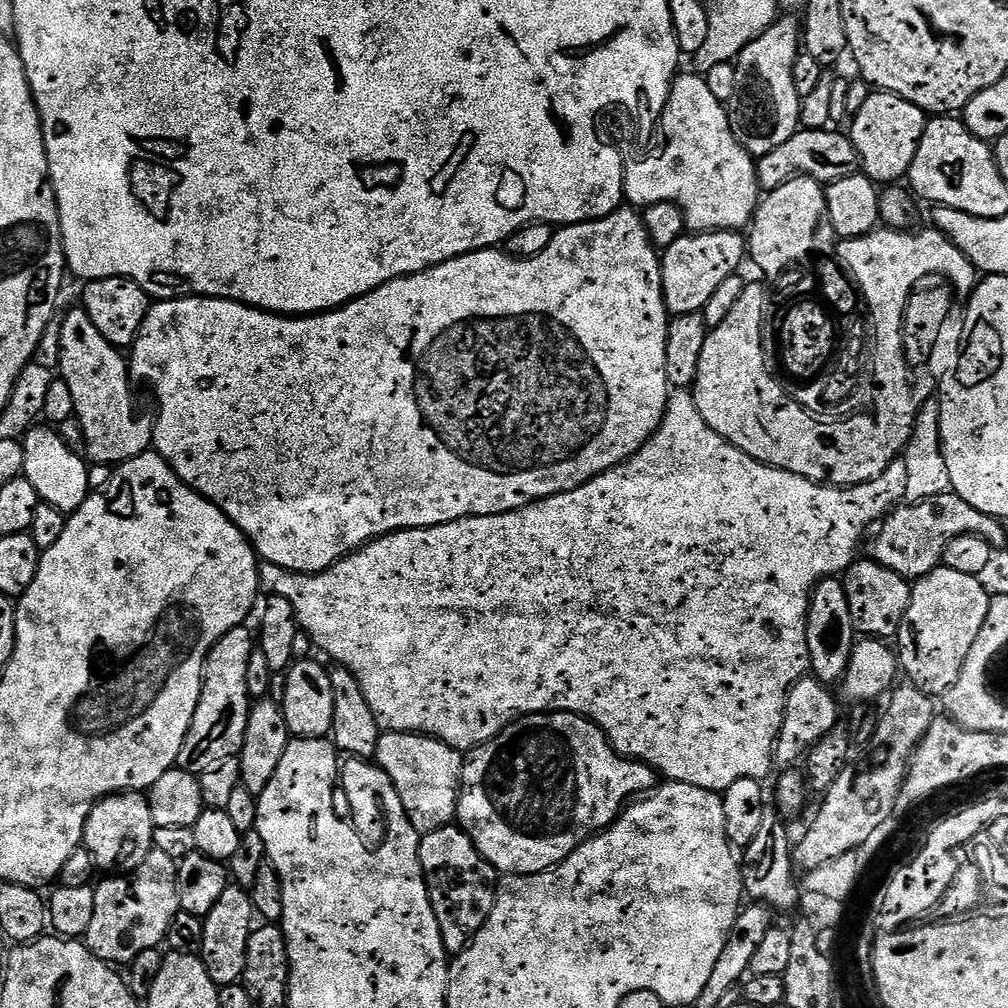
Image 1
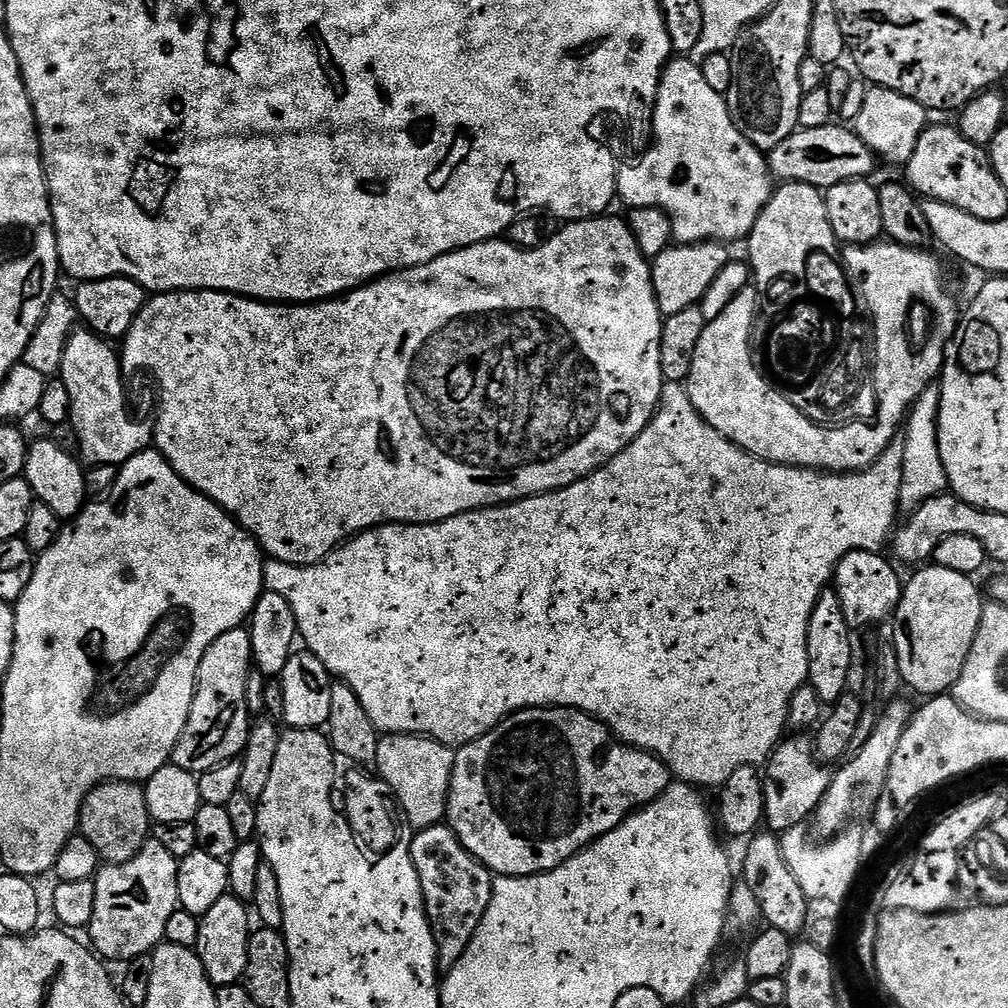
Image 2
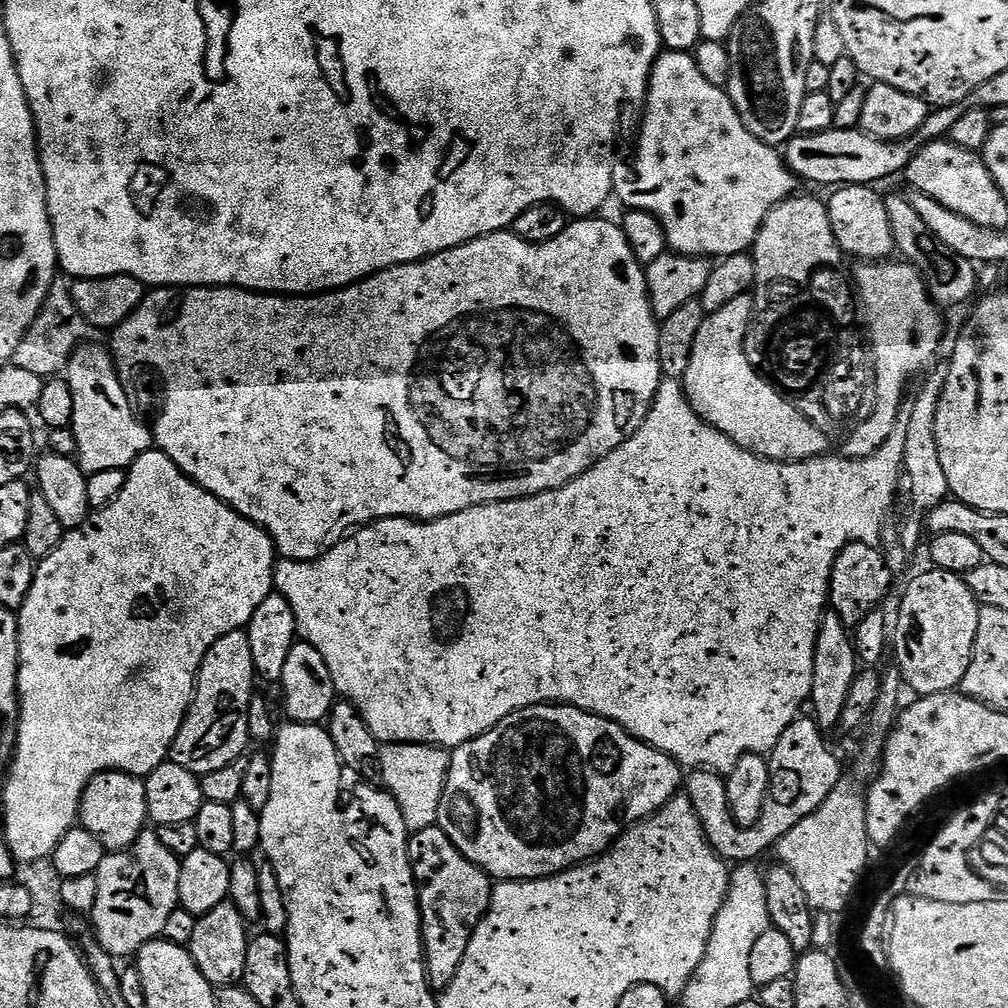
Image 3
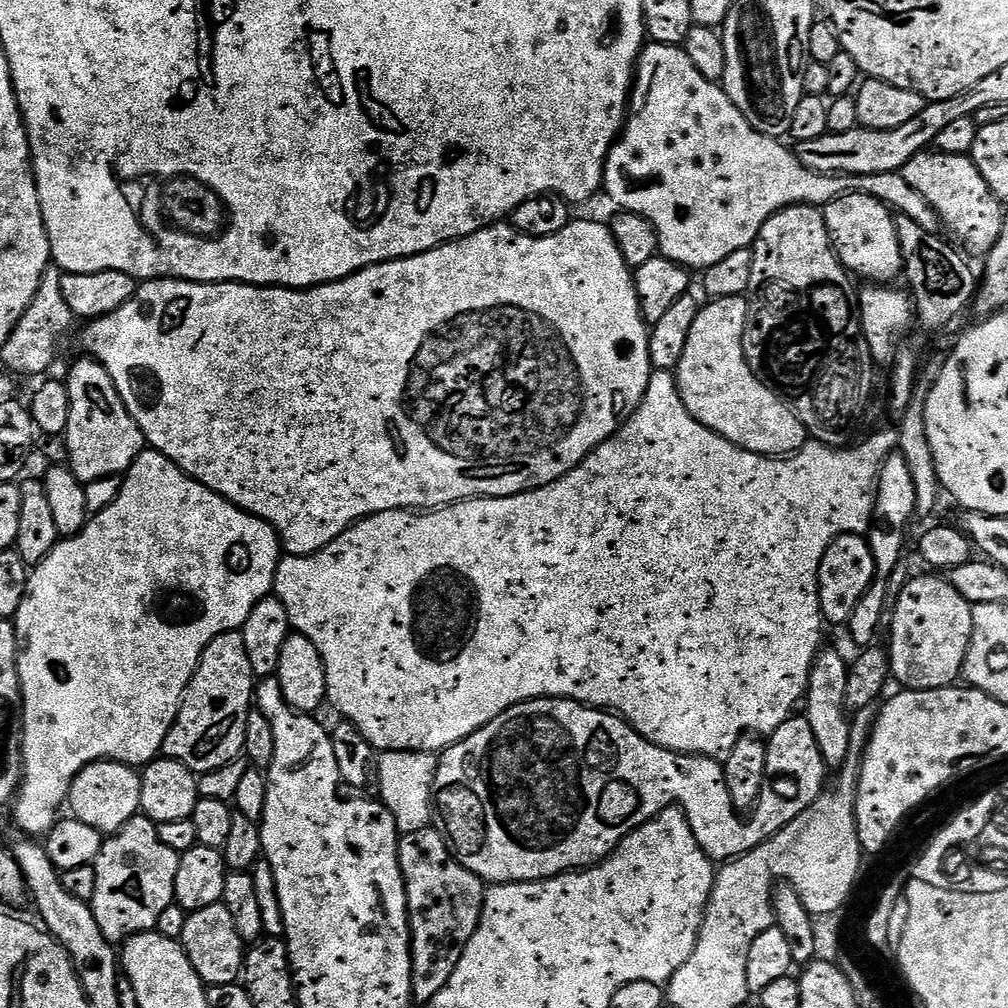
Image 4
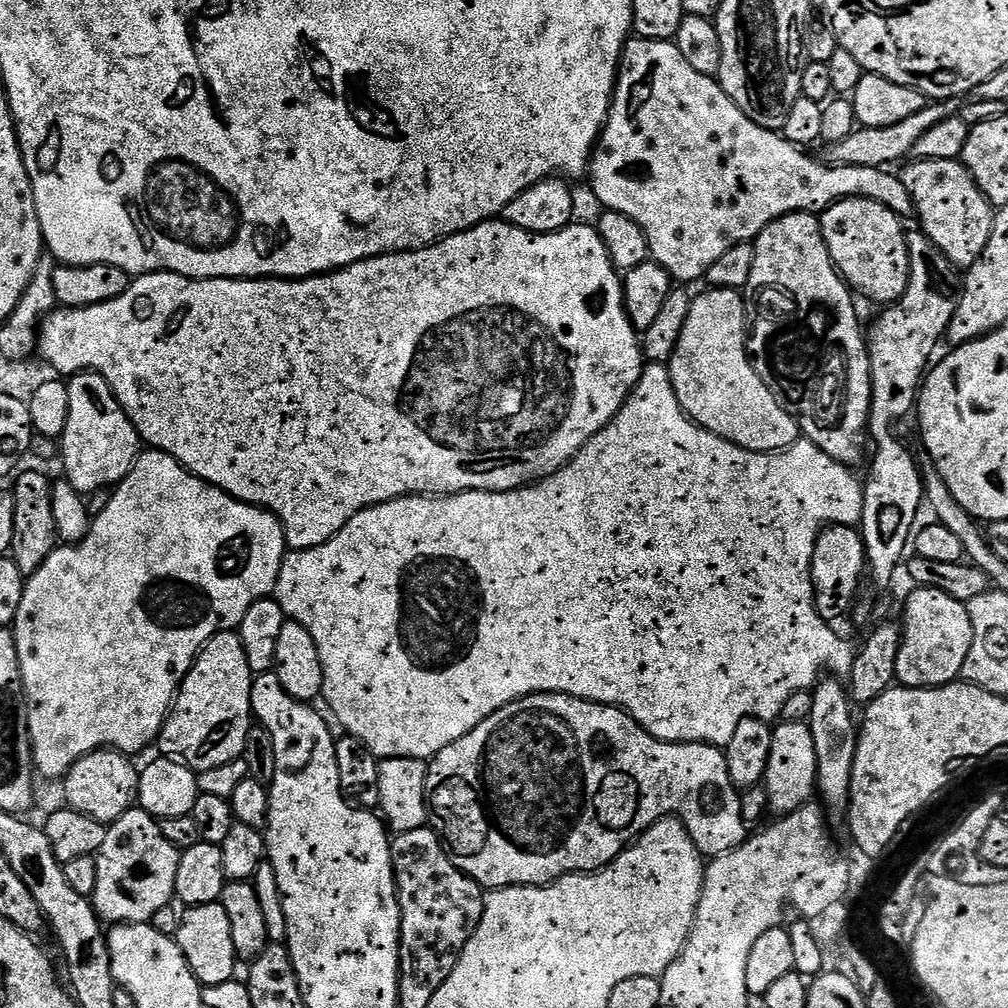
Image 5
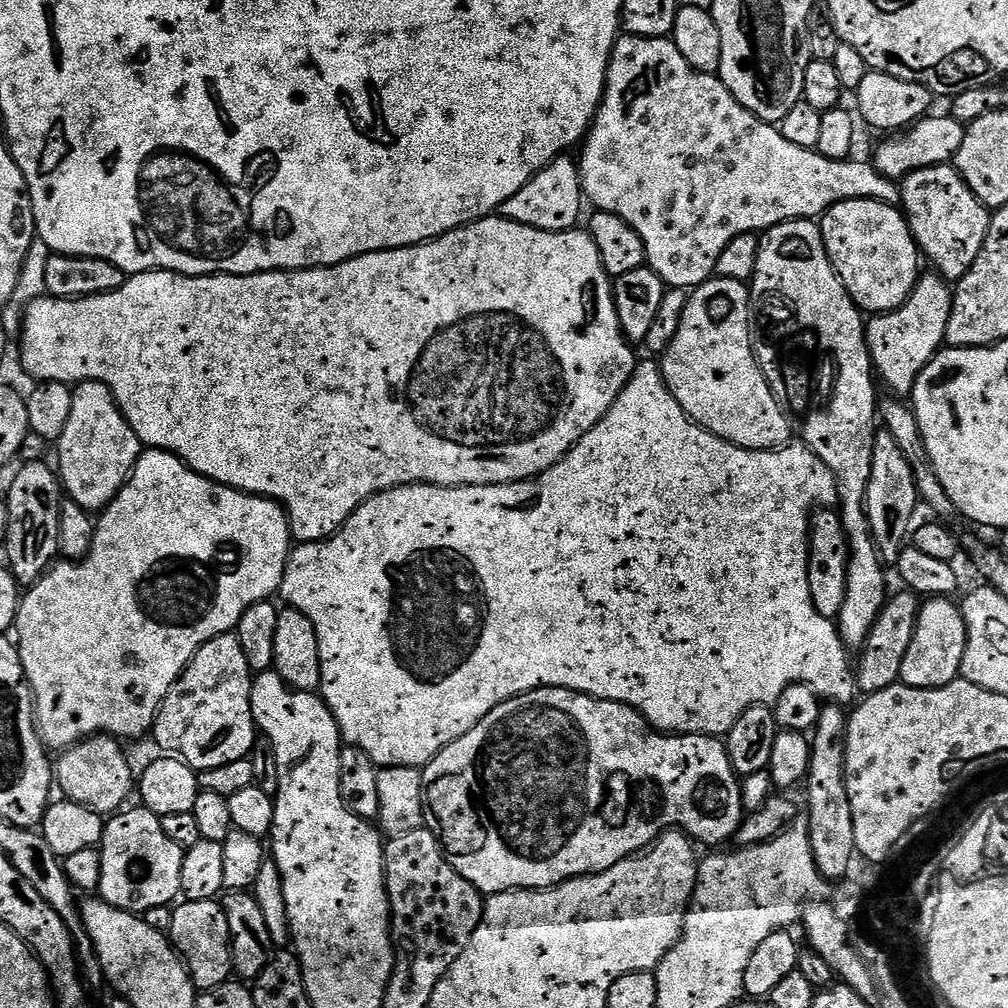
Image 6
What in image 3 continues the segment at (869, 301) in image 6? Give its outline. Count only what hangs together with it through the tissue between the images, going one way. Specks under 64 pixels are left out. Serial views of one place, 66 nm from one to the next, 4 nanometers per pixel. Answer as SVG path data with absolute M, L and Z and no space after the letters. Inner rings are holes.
M846 184L837 187L832 197L827 197L830 226L845 257L860 256L856 258L864 262L880 262L894 252L890 219L881 193L876 191L867 184Z

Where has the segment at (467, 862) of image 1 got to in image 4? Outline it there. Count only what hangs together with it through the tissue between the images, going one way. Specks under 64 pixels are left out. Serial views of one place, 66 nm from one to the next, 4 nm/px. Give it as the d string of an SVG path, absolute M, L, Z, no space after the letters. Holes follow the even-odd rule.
M432 826L414 834L401 835L398 862L406 886L408 925L412 931L412 998L417 1005L427 1006L434 994L438 994L438 990L450 982L470 938L474 938L478 930L484 909L486 884L473 872L466 870L466 866L459 864L456 855L448 849L443 832Z

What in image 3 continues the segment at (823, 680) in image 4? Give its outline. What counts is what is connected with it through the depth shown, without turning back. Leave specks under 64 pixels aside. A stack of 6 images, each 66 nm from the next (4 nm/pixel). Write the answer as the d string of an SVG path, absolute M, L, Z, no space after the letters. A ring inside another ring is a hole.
M831 610L825 611L820 621L820 633L814 650L814 682L810 697L811 715L816 725L822 730L835 729L842 718L842 710L846 710L846 698L850 694L850 686L856 681L858 661L853 633Z

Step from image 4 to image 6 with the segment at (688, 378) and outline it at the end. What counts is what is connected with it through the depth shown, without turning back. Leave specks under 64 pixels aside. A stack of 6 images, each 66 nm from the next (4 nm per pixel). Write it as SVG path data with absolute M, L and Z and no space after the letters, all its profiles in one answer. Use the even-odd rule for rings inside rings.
M713 278L695 289L686 302L678 334L674 334L674 342L670 342L668 349L662 353L659 366L664 373L664 385L670 394L674 394L688 419L699 428L705 428L734 446L755 452L783 448L793 439L794 428L790 417L778 406L752 348L750 288L745 281Z

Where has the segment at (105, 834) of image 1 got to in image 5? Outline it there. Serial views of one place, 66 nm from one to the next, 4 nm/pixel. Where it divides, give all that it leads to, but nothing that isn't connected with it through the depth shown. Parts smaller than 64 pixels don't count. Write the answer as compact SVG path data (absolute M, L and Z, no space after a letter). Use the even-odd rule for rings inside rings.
M102 748L99 752L86 754L74 762L71 770L63 776L63 803L76 812L94 818L102 825L110 825L122 814L126 814L137 803L140 773L137 765L132 765L127 755L111 748Z

